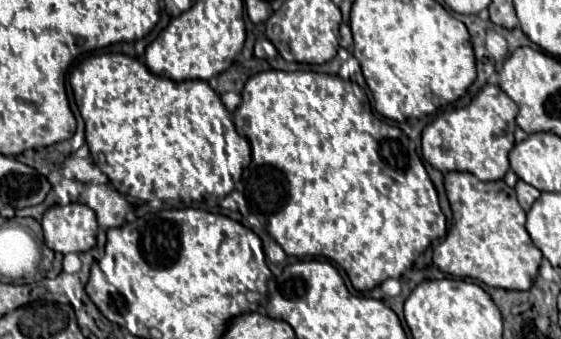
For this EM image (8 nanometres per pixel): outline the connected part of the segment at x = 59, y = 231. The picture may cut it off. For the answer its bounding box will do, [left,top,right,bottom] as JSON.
[42,204,96,254]

